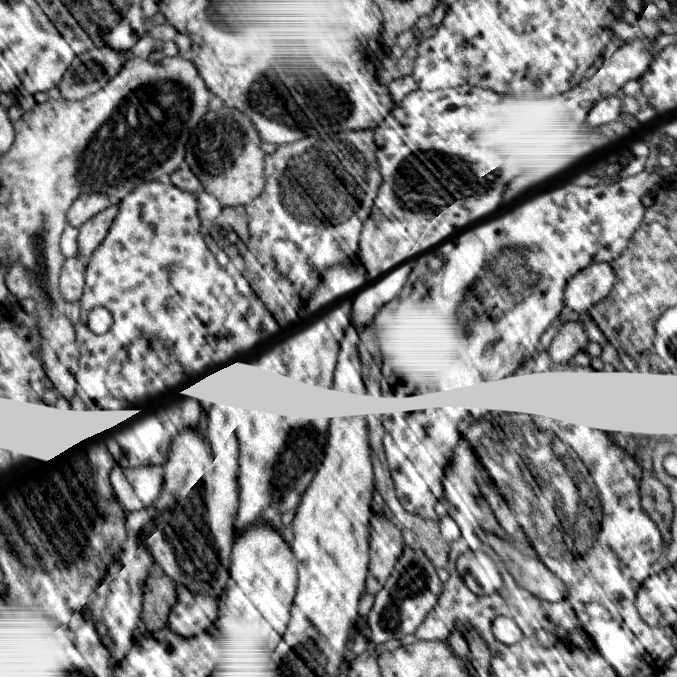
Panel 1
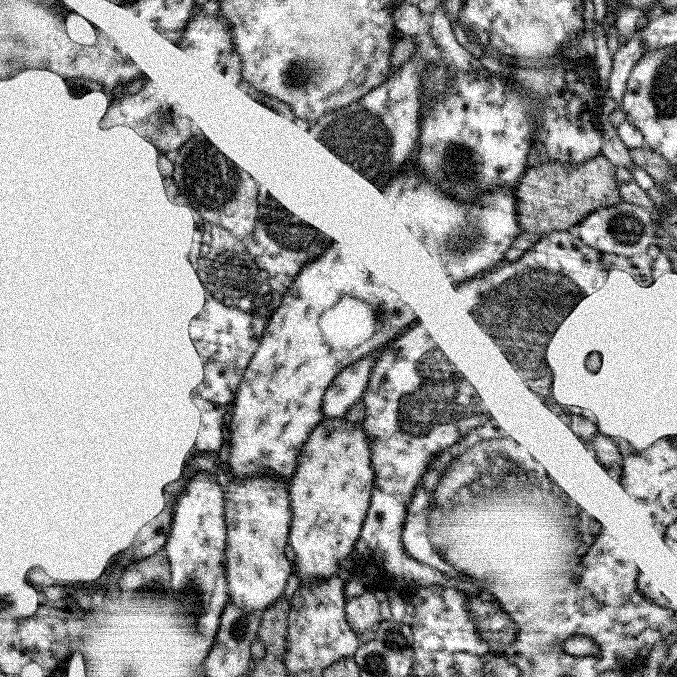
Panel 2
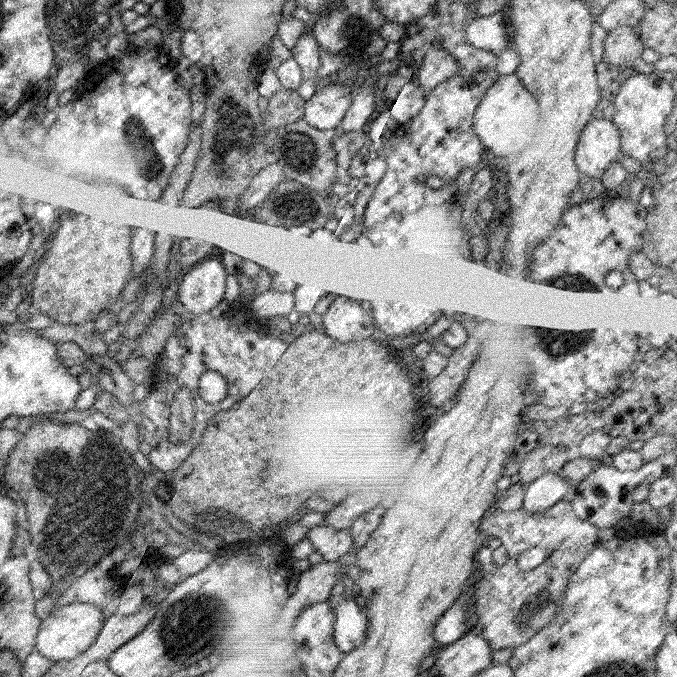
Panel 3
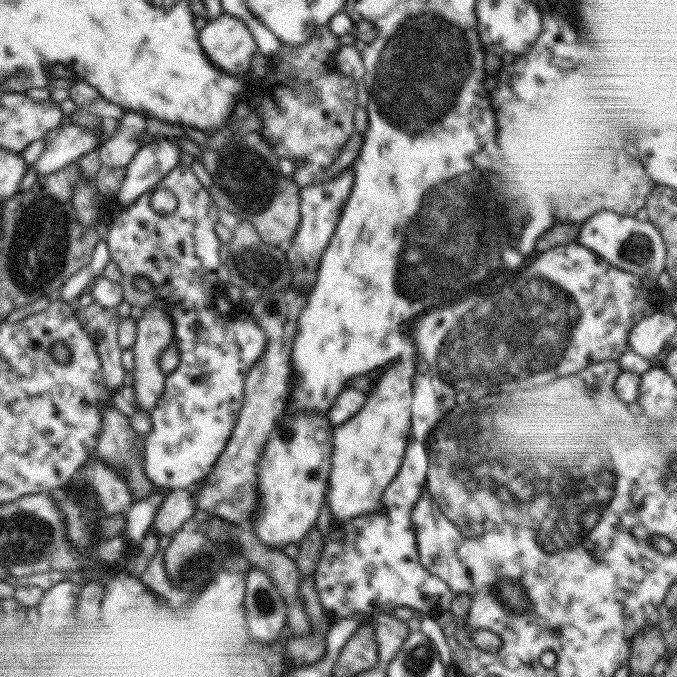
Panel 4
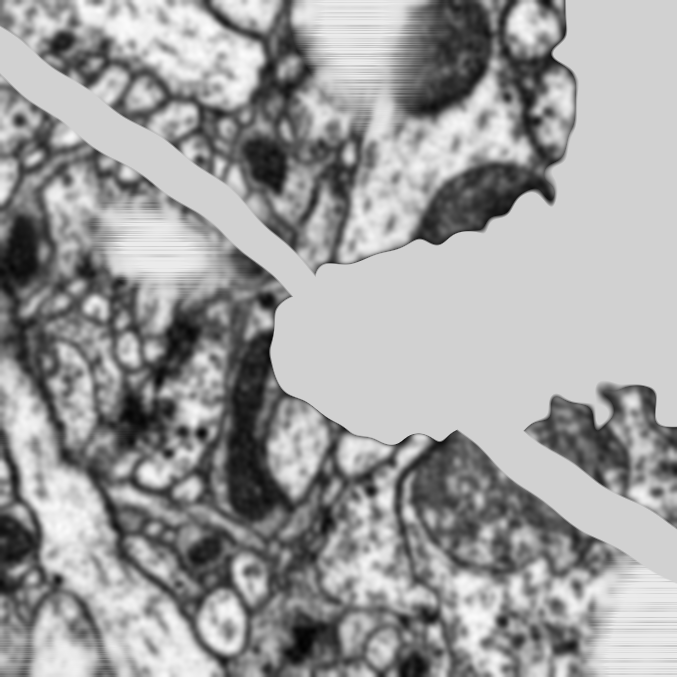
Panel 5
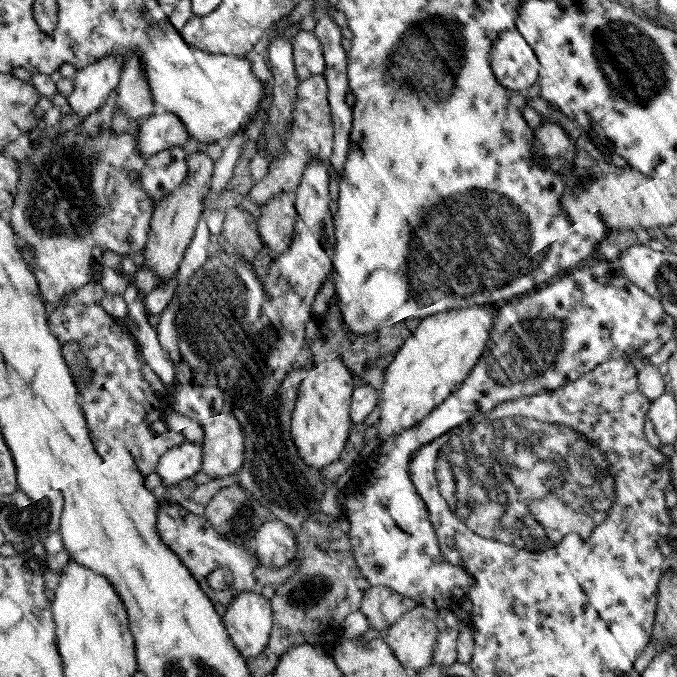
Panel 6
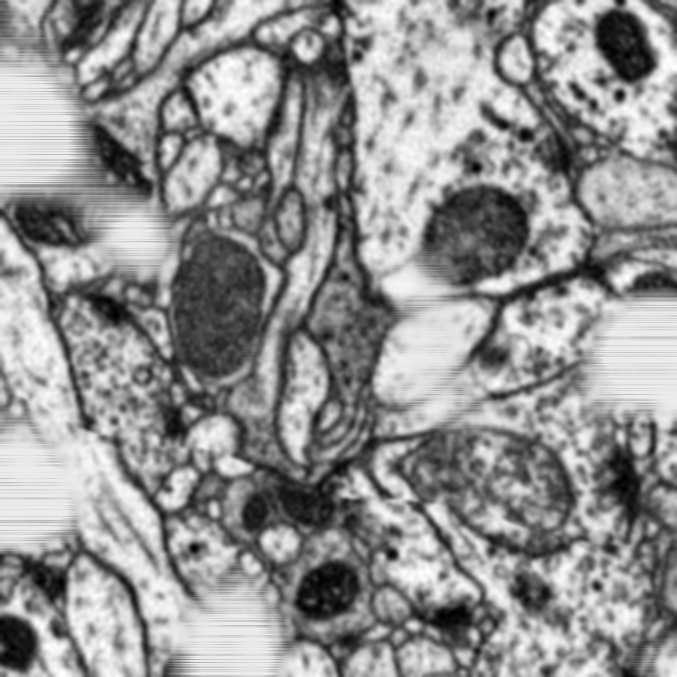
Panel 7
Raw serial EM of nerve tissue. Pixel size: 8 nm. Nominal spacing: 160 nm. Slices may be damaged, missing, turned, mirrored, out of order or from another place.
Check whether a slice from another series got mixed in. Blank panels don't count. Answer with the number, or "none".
3

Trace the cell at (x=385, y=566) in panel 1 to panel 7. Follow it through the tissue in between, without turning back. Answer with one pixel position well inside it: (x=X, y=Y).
(x=418, y=658)

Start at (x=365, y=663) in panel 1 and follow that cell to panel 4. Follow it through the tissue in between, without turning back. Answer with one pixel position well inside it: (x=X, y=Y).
(x=360, y=654)

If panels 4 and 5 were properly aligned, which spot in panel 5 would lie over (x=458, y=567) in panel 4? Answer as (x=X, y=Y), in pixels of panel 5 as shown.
(x=450, y=596)

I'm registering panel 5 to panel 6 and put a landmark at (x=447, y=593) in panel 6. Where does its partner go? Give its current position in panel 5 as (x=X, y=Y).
(x=424, y=613)

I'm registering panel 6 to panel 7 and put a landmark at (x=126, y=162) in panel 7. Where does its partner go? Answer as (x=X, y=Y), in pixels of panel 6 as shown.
(x=127, y=172)

